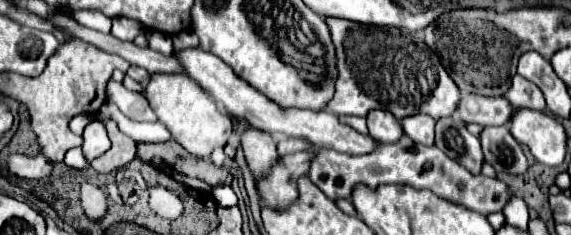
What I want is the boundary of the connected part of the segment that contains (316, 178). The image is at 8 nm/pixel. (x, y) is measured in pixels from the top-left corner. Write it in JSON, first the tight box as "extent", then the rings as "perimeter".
{"extent":[308,136,512,216],"perimeter":[[[402,136],[396,144],[376,144],[376,148],[368,154],[338,154],[334,150],[318,148],[312,166],[308,170],[308,178],[314,186],[318,186],[330,200],[350,200],[350,194],[354,186],[364,184],[370,188],[376,188],[380,184],[408,184],[412,188],[428,188],[440,198],[446,198],[450,202],[458,202],[474,212],[480,212],[484,216],[492,212],[500,212],[504,204],[510,200],[512,192],[508,186],[500,180],[492,180],[486,176],[472,176],[464,166],[458,166],[452,158],[448,158],[438,146],[422,146],[414,144],[408,136]]]}

